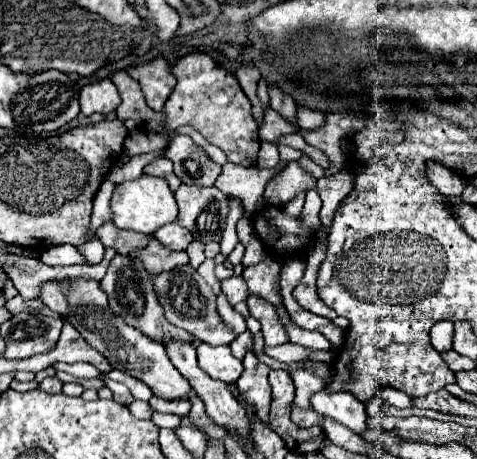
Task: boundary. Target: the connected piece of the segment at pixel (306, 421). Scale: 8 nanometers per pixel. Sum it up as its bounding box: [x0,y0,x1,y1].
[292,406,320,426]

